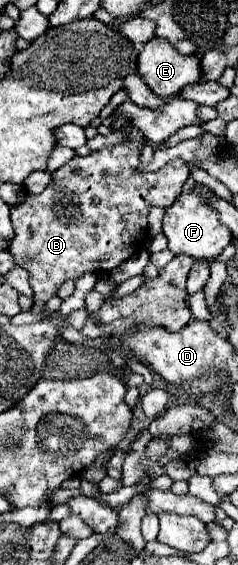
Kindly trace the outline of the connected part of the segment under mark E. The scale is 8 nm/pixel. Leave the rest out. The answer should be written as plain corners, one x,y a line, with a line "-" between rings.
151,38
143,44
137,60
137,72
161,98
175,96
183,86
201,82
199,58
185,58
161,38

